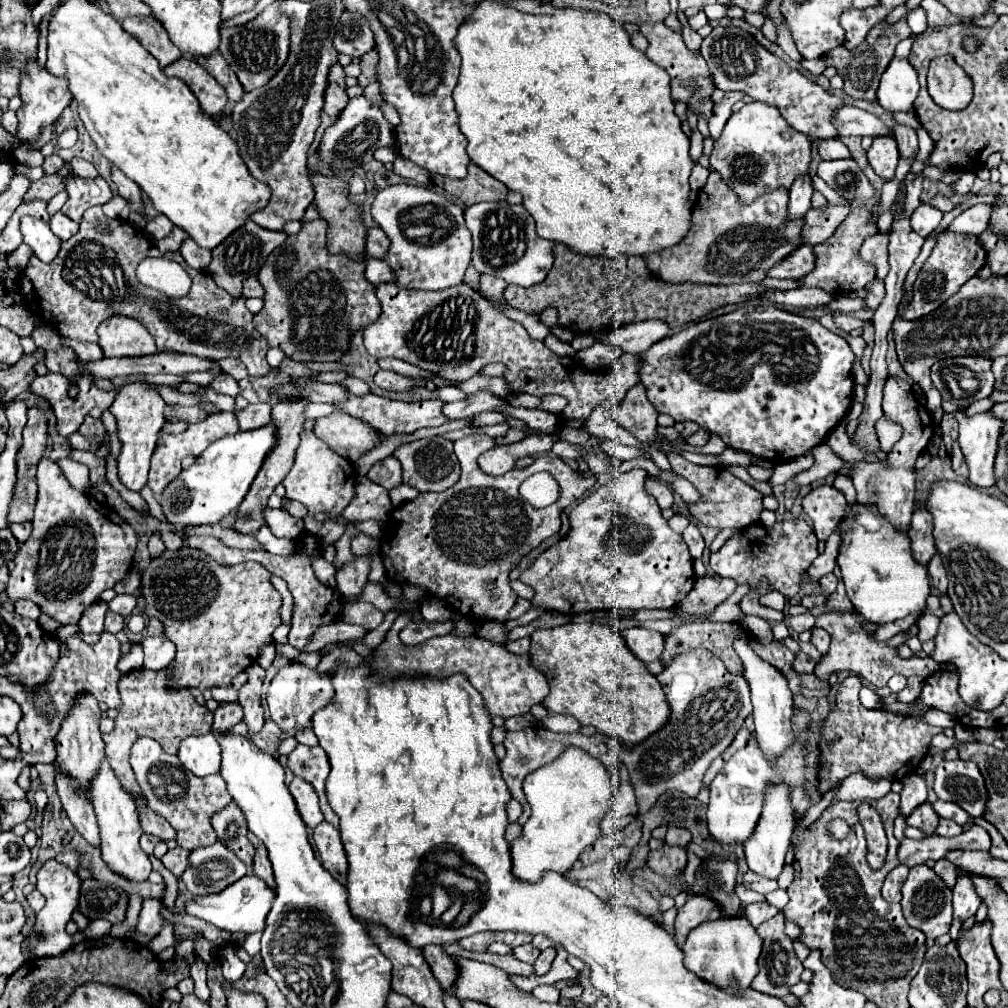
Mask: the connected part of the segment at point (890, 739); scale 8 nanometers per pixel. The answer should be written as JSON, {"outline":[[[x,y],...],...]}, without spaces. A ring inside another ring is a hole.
{"outline":[[[848,676],[836,694],[836,704],[832,712],[824,718],[820,732],[820,756],[818,756],[818,790],[826,794],[834,786],[838,786],[846,776],[854,772],[862,772],[870,780],[902,780],[904,776],[912,774],[920,762],[924,760],[930,740],[942,732],[922,720],[912,716],[894,714],[888,710],[868,710],[860,704],[858,692],[862,684],[860,678]]]}

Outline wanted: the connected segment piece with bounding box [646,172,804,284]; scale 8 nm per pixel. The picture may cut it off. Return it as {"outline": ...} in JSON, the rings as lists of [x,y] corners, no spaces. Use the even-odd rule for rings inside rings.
{"outline":[[[718,172],[708,176],[706,186],[698,192],[698,200],[692,212],[692,230],[688,238],[678,246],[668,250],[660,250],[656,254],[648,254],[646,262],[660,274],[660,278],[668,278],[668,282],[700,282],[700,284],[744,284],[744,282],[762,282],[772,266],[788,258],[798,246],[802,246],[802,228],[804,218],[790,220],[788,218],[788,190],[776,188],[768,190],[768,194],[756,198],[752,204],[742,204],[736,192],[722,180]]]}

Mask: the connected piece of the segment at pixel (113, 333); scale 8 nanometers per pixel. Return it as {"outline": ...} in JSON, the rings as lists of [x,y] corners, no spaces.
{"outline":[[[112,316],[98,326],[98,344],[106,358],[156,354],[152,334],[134,318]]]}

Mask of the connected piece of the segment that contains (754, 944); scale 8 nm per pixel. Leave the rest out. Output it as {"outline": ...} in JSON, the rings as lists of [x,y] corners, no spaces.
{"outline":[[[718,918],[718,922],[704,922],[704,926],[692,930],[682,950],[684,966],[688,970],[698,974],[704,982],[714,984],[732,994],[732,982],[738,982],[736,990],[746,990],[756,978],[762,938],[756,934],[756,930],[746,918]]]}

